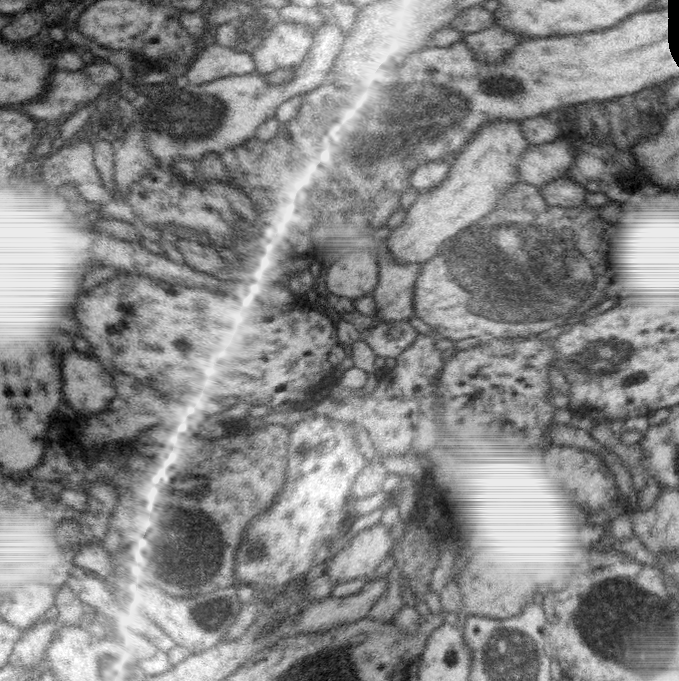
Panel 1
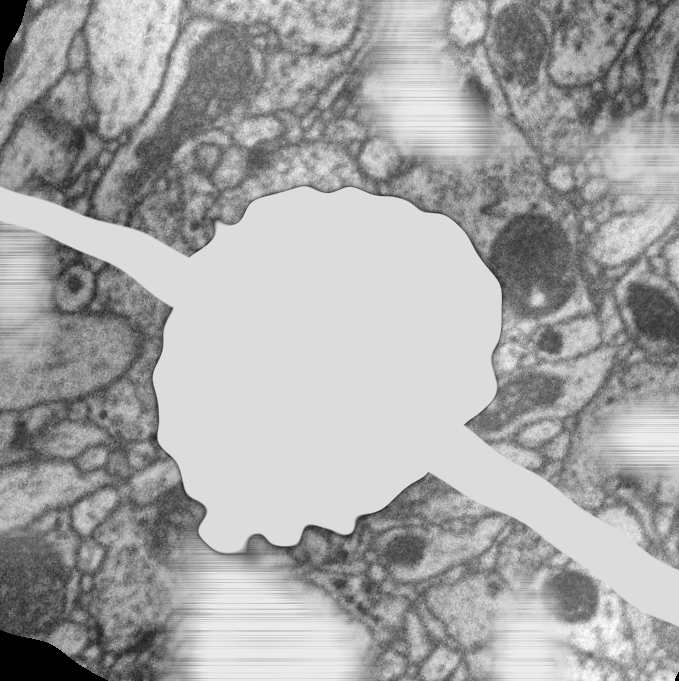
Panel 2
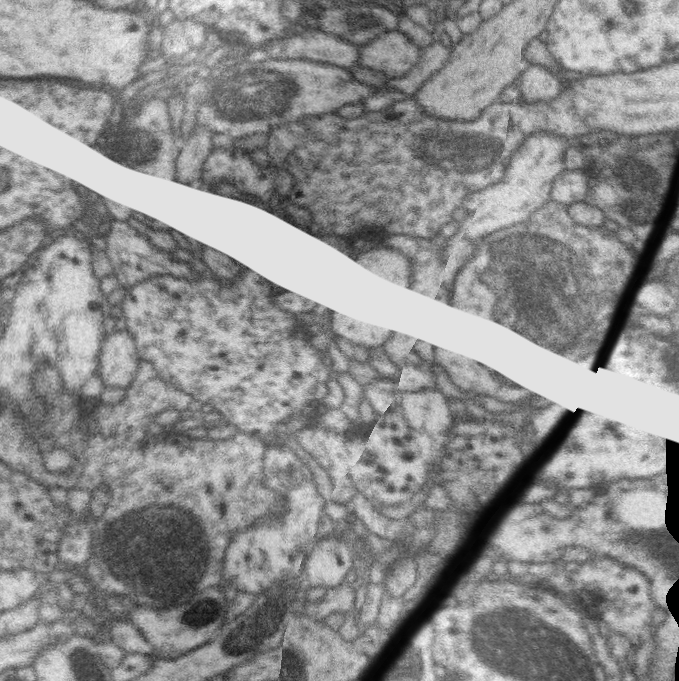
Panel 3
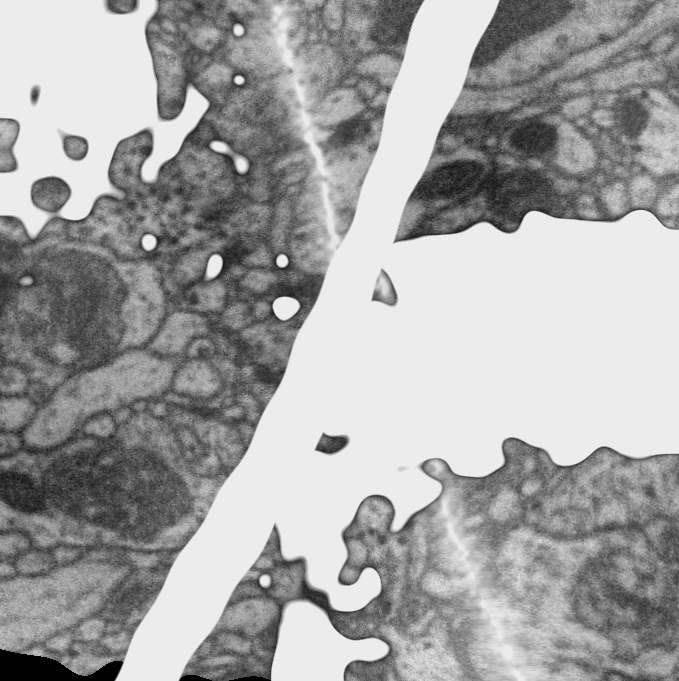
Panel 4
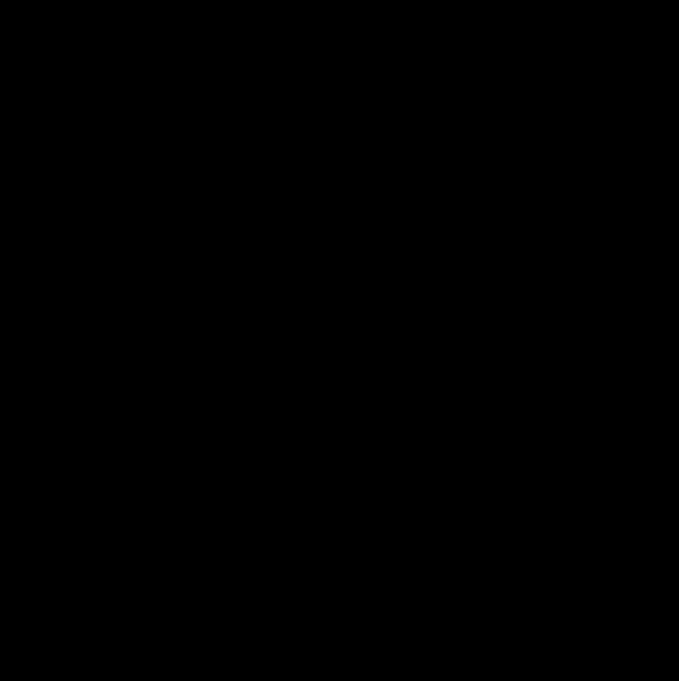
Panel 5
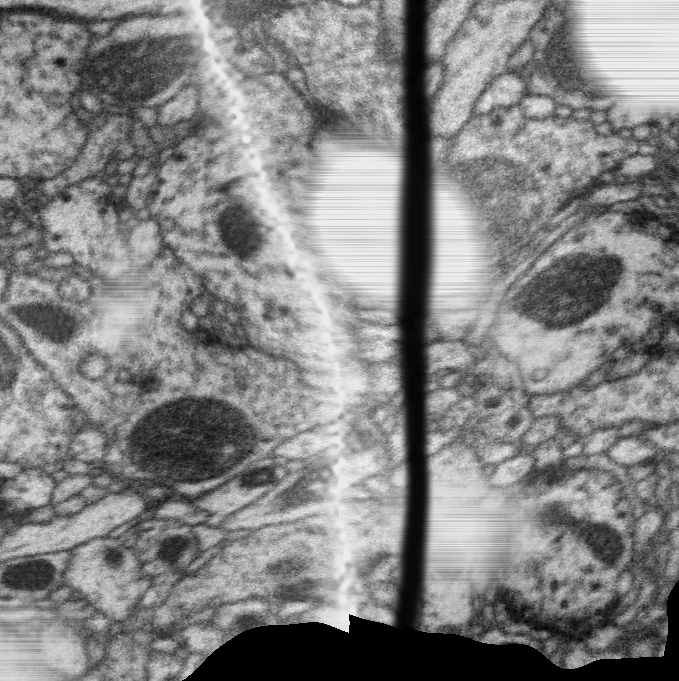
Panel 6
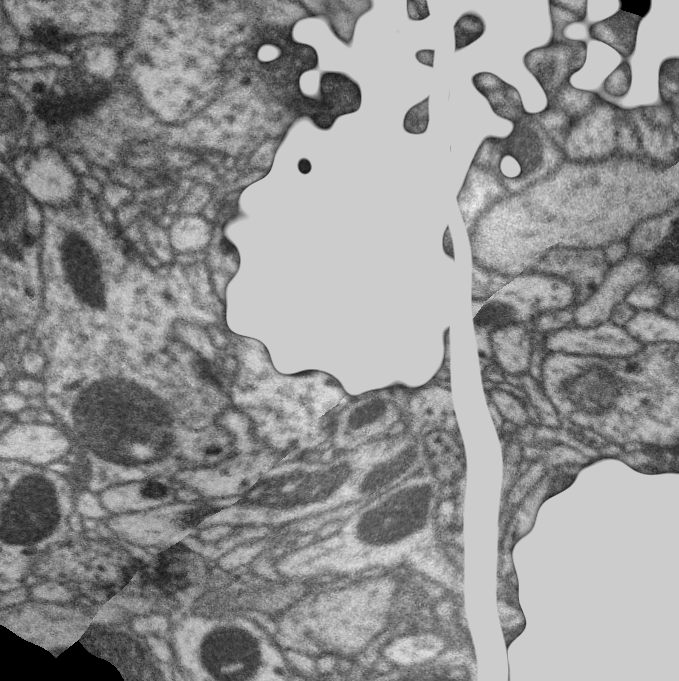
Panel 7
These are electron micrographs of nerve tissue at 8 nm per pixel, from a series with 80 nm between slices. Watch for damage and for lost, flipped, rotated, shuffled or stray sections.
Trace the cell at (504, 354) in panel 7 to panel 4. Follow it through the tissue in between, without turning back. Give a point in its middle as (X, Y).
(195, 378)

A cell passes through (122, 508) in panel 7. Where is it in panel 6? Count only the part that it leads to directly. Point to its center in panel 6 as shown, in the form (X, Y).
(226, 500)

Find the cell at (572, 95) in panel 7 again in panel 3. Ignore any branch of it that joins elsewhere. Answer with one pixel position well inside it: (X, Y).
(322, 48)

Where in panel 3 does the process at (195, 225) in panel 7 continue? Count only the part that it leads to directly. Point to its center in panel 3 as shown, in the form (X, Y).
(118, 361)

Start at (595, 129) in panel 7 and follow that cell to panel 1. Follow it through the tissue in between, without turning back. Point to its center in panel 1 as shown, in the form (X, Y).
(286, 47)

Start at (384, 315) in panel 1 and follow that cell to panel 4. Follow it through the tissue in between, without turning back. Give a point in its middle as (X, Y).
(178, 330)

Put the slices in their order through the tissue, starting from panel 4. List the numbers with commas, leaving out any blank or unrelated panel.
4, 1, 3, 6, 2, 7

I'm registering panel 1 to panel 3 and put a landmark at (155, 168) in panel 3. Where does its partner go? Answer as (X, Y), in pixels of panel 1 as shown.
(83, 189)

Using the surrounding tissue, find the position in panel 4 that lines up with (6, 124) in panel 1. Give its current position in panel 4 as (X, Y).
(494, 663)

